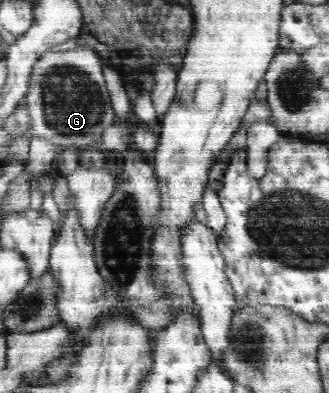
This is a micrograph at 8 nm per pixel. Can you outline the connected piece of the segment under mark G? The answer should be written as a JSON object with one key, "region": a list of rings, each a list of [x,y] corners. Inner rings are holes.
{"region":[[[69,49],[68,51],[44,52],[31,69],[29,92],[25,97],[31,119],[29,135],[51,142],[59,147],[75,146],[87,148],[101,141],[103,133],[118,120],[111,104],[111,97],[103,78],[103,66],[100,57],[91,49]]]}

